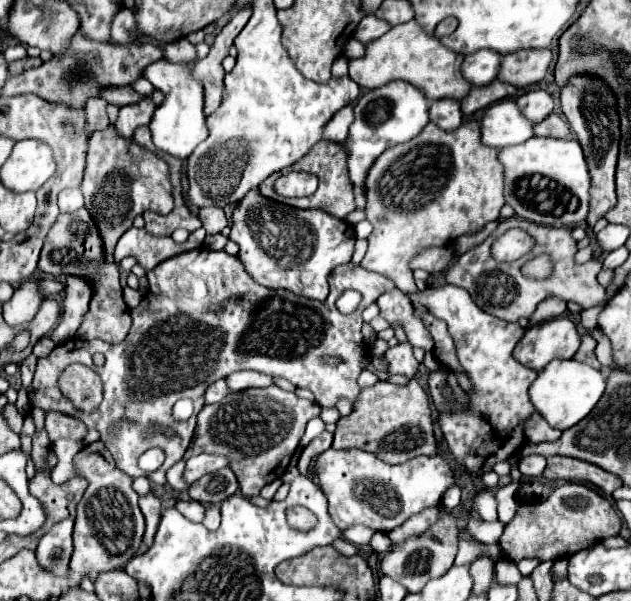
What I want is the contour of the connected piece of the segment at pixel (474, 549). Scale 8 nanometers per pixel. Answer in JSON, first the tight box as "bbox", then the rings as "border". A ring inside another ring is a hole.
{"bbox":[455,540,501,565],"border":[[[459,540],[458,552],[455,557],[455,565],[463,565],[475,561],[481,554],[491,555],[496,562],[501,558],[501,548],[498,544],[488,545],[479,541]]]}

